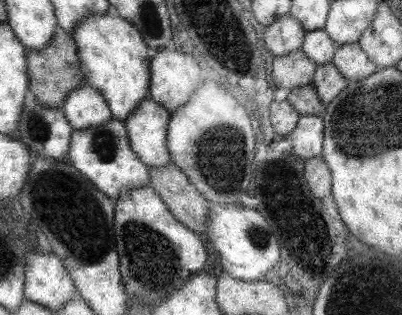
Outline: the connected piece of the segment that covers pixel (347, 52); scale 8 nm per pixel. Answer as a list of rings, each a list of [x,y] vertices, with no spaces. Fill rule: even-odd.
[[[357,43],[338,45],[330,62],[346,80],[363,80],[379,69]]]

